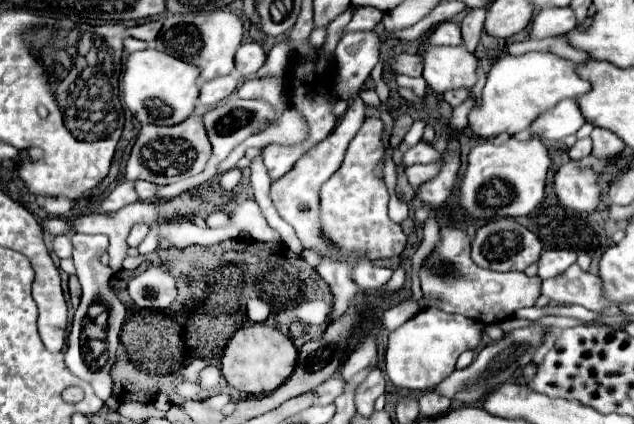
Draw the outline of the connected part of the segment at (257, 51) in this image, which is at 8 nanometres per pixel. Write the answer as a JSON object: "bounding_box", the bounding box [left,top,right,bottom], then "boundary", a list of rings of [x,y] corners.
{"bounding_box":[235,42,265,78],"boundary":[[[257,42],[241,44],[235,54],[235,72],[243,78],[251,78],[257,74],[257,70],[265,64],[265,50]]]}

